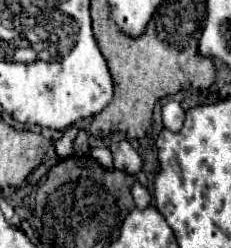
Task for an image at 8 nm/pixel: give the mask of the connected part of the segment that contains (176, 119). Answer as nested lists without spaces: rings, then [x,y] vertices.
[[[168,101],[164,107],[162,107],[162,121],[164,121],[164,127],[172,133],[178,133],[182,129],[182,123],[184,123],[184,109],[180,107],[180,103],[176,101]]]

